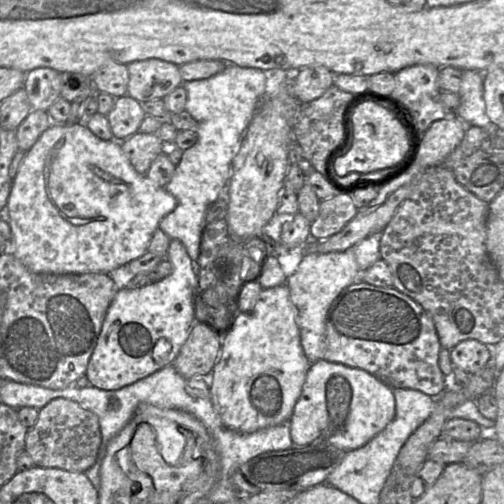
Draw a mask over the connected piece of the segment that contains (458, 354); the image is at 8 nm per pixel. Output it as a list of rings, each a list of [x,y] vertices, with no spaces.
[[[474,339],[463,340],[450,350],[452,364],[471,375],[489,365],[491,358],[491,348]]]

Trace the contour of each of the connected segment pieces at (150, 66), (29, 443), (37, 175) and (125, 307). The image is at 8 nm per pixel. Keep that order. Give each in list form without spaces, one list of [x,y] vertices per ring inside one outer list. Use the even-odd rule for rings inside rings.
[[[147,59],[129,63],[127,68],[127,95],[139,103],[163,99],[182,84],[179,67],[170,62]]]
[[[65,398],[53,399],[38,410],[38,419],[28,429],[24,447],[35,466],[85,473],[95,464],[101,447],[97,415]]]
[[[52,123],[26,152],[15,178],[12,180],[11,192],[8,198],[4,218],[11,227],[13,238],[9,249],[31,272],[48,274],[116,274],[115,272],[148,251],[148,245],[161,219],[172,212],[177,206],[176,198],[165,187],[157,186],[146,175],[139,174],[131,165],[128,157],[116,140],[102,140],[95,136],[83,123]]]
[[[177,239],[170,240],[166,258],[172,264],[173,270],[170,275],[162,280],[151,282],[137,289],[129,289],[120,285],[109,306],[96,346],[89,359],[84,375],[89,380],[89,386],[103,390],[118,390],[168,365],[172,365],[176,359],[195,323],[193,307],[195,305],[195,297],[198,295],[198,277],[196,263],[191,260],[181,241]],[[160,339],[169,341],[170,351],[161,357],[160,360],[155,360],[154,348],[156,342]]]

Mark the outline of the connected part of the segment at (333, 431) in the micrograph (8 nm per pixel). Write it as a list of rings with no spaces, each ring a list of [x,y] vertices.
[[[320,359],[310,364],[289,420],[294,446],[327,442],[346,452],[364,446],[395,417],[392,388],[369,372]]]

